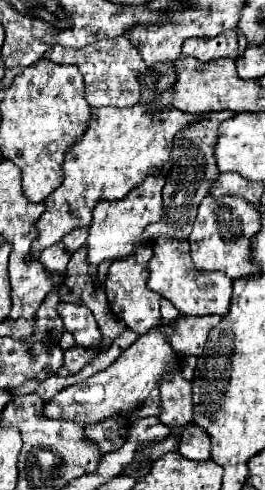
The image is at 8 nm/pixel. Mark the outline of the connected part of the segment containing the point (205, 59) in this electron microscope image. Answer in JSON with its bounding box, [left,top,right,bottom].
[183,29,237,63]

